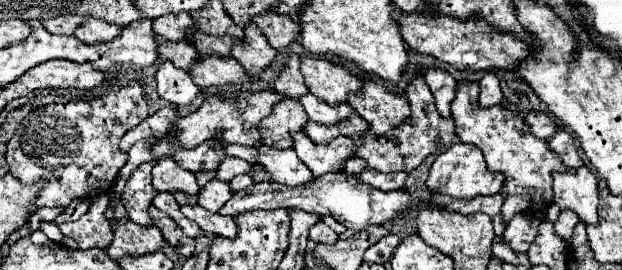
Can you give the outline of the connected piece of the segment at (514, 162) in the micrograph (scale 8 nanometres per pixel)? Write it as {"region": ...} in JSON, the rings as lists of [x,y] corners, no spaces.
{"region":[[[462,81],[456,91],[456,99],[452,101],[452,119],[456,119],[456,135],[462,143],[474,143],[484,157],[488,157],[488,169],[504,173],[504,185],[502,185],[502,217],[504,223],[508,223],[514,215],[528,215],[534,217],[534,213],[540,213],[540,209],[548,209],[554,203],[554,191],[552,191],[552,173],[556,171],[568,171],[564,165],[560,165],[560,159],[554,151],[550,151],[548,143],[544,139],[538,139],[530,133],[524,119],[518,117],[514,111],[504,109],[502,105],[480,109],[476,107],[478,101],[478,83]]]}

